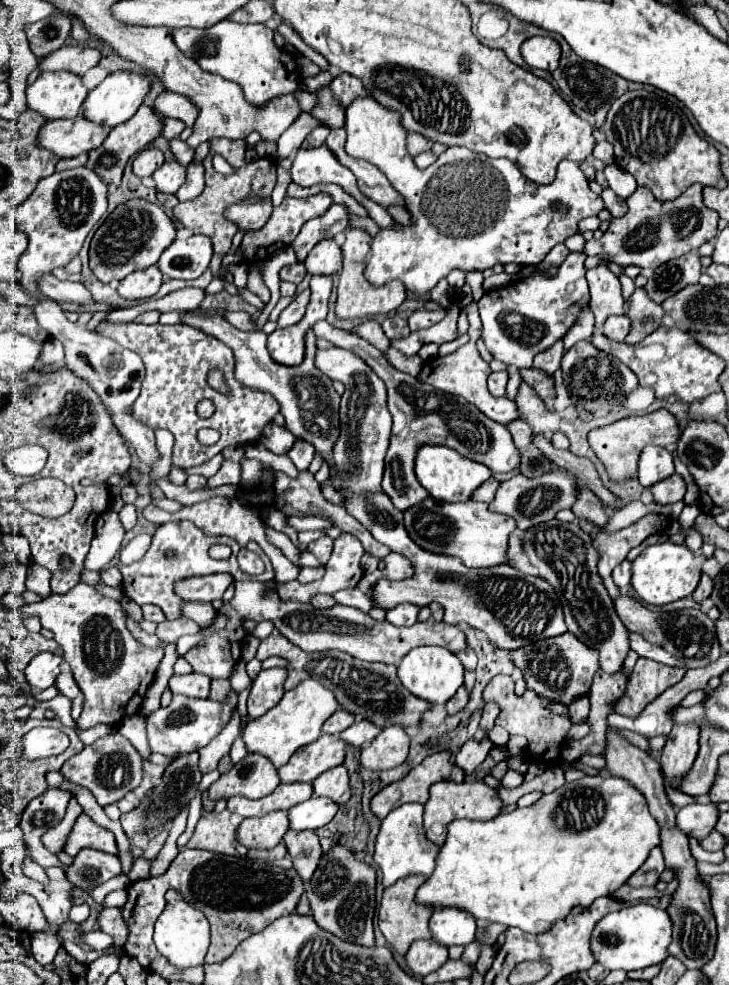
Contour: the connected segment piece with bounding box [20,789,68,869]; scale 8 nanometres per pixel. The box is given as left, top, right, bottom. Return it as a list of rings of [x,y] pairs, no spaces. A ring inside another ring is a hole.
[[[46,789],[40,797],[32,799],[30,805],[22,813],[20,825],[24,831],[24,843],[30,849],[30,857],[42,867],[66,869],[60,861],[42,861],[42,841],[40,841],[40,837],[52,825],[58,825],[58,821],[64,817],[66,805],[68,805],[68,799],[64,799],[64,791]]]

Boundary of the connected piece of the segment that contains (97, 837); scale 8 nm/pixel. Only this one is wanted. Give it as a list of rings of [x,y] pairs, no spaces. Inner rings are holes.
[[[86,815],[86,821],[74,823],[74,829],[72,829],[72,833],[66,841],[66,847],[64,847],[64,851],[70,857],[76,857],[76,853],[80,853],[80,849],[98,849],[104,853],[118,855],[114,833],[96,825],[88,815]]]

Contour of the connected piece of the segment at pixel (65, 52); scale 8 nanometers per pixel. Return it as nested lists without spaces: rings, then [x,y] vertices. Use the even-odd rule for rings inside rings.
[[[90,45],[62,47],[52,55],[40,59],[40,71],[70,71],[76,75],[84,75],[88,69],[98,65],[100,57],[100,51]]]

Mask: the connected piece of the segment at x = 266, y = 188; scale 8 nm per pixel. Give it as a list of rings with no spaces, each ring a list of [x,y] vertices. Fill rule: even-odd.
[[[212,139],[210,141],[210,153],[204,159],[204,179],[206,179],[206,187],[204,191],[192,199],[192,201],[184,201],[178,203],[174,207],[174,217],[188,229],[192,229],[194,233],[202,233],[206,237],[212,239],[214,245],[214,253],[228,253],[230,245],[232,245],[232,237],[236,235],[236,225],[232,225],[230,221],[226,221],[222,217],[224,209],[238,203],[240,199],[244,199],[246,195],[258,195],[258,197],[270,197],[274,185],[276,185],[276,163],[268,157],[264,159],[256,159],[252,163],[244,161],[244,153],[246,153],[246,141],[232,141],[232,139]],[[220,153],[226,157],[226,161],[234,167],[234,175],[220,175],[214,171],[212,167],[212,155]]]

